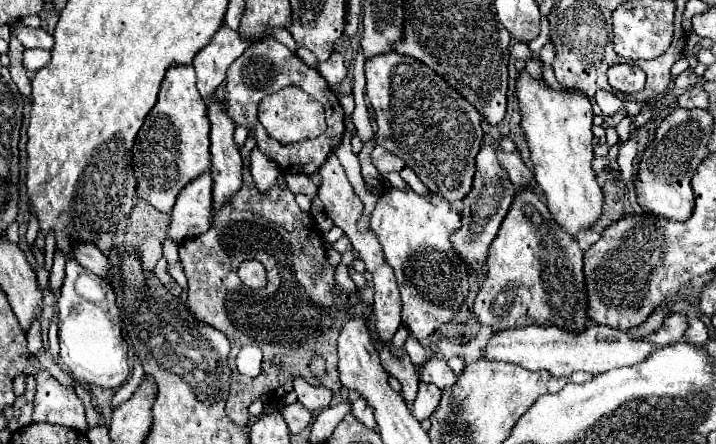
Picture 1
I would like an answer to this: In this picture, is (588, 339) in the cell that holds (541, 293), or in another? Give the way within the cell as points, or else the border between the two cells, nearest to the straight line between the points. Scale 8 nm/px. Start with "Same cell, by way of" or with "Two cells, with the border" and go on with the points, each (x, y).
Two cells, with the border (494, 332), (530, 325), (557, 325), (568, 331), (580, 332), (592, 324)

